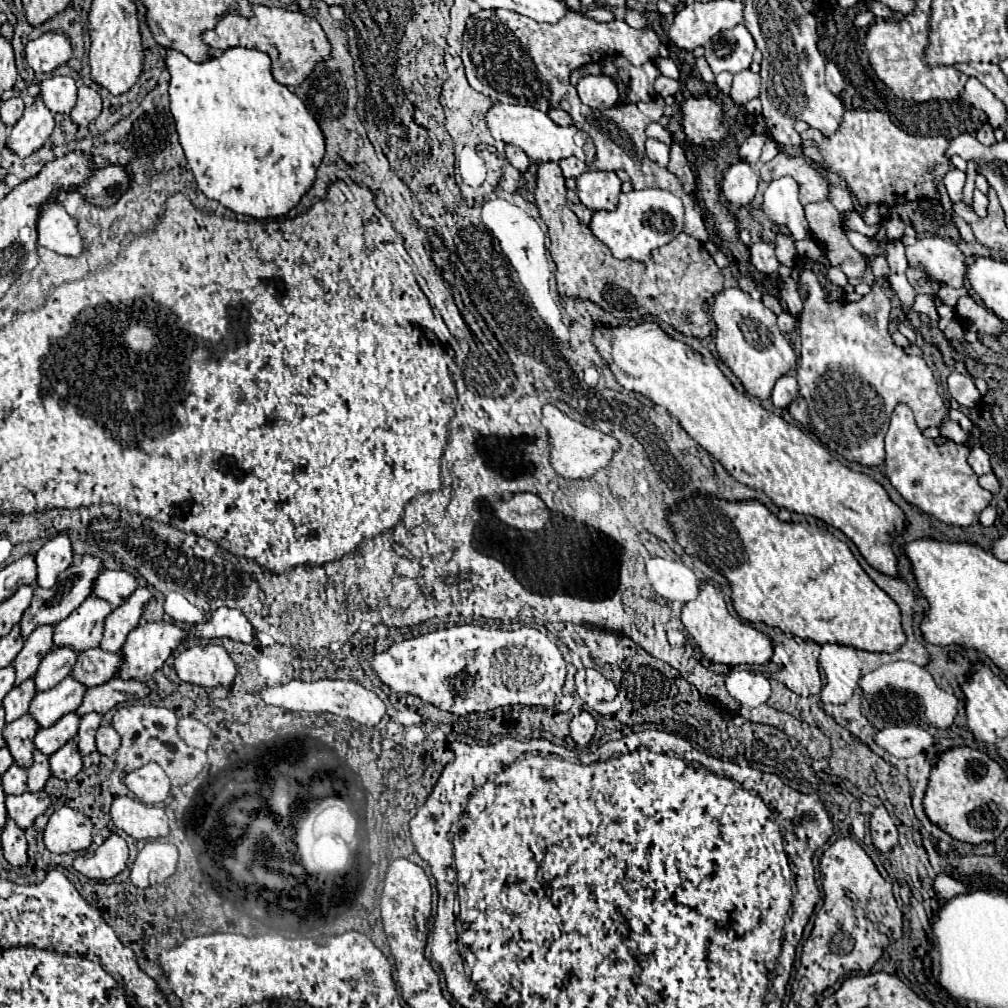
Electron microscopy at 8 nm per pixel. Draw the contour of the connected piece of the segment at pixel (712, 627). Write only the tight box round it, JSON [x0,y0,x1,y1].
[682,583,772,665]

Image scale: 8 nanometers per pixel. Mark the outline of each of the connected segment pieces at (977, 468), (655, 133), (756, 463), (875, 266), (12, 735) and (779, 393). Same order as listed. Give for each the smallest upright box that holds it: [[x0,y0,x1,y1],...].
[[968,447,992,475],[646,123,672,145],[592,321,906,575],[870,256,890,277],[2,715,38,769],[772,375,798,409]]

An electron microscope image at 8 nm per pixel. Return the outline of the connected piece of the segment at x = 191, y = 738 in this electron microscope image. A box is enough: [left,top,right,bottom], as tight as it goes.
[178,717,210,751]

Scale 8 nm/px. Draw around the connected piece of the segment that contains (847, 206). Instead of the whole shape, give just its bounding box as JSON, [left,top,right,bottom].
[828,185,854,217]

